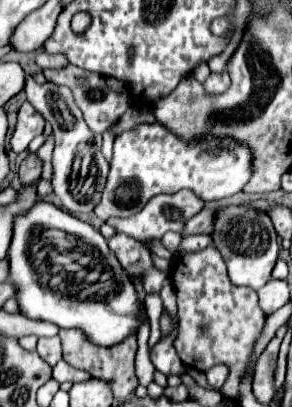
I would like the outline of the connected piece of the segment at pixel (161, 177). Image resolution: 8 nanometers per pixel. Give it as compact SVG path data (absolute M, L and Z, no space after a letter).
M159 122L139 124L135 132L121 132L115 138L111 172L95 214L101 220L107 220L109 216L131 216L139 212L151 196L173 194L181 188L193 190L207 202L227 198L243 190L247 180L251 180L251 168L253 152L249 144L233 138L187 142Z

